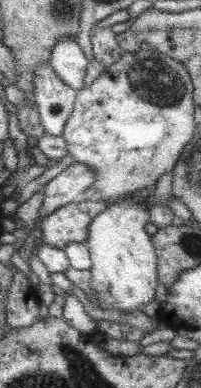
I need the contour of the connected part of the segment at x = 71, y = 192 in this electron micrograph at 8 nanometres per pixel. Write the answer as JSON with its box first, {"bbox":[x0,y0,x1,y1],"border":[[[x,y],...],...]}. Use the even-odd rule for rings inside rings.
{"bbox":[39,164,95,219],"border":[[[72,164],[45,185],[42,188],[45,198],[39,219],[51,215],[67,203],[78,201],[79,196],[91,188],[95,181],[94,172],[90,168],[84,164]]]}

